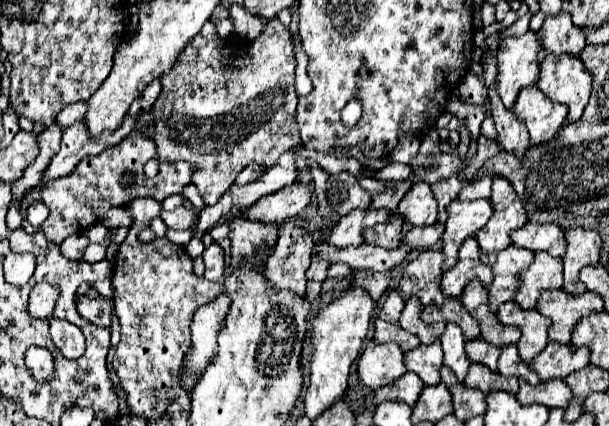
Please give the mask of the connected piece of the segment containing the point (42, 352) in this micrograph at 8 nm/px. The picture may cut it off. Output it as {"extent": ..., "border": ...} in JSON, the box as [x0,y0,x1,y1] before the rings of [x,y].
{"extent":[25,347,55,381],"border":[[[29,347],[25,353],[25,367],[37,381],[47,381],[53,377],[55,361],[47,347]]]}

